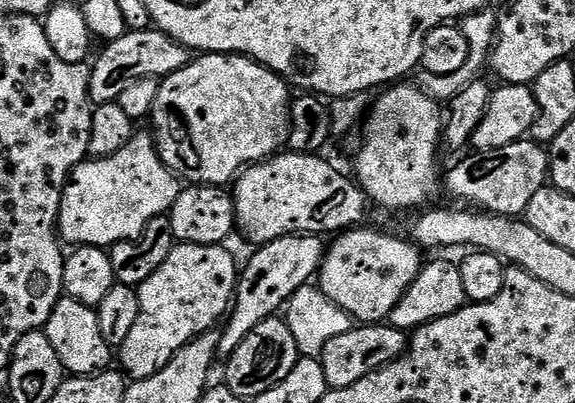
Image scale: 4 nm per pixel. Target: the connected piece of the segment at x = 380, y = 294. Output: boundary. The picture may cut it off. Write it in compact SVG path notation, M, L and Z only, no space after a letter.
M350 228L338 233L328 243L325 259L315 282L327 300L364 325L384 323L403 292L414 282L423 265L422 251L404 237L384 234L381 230Z

